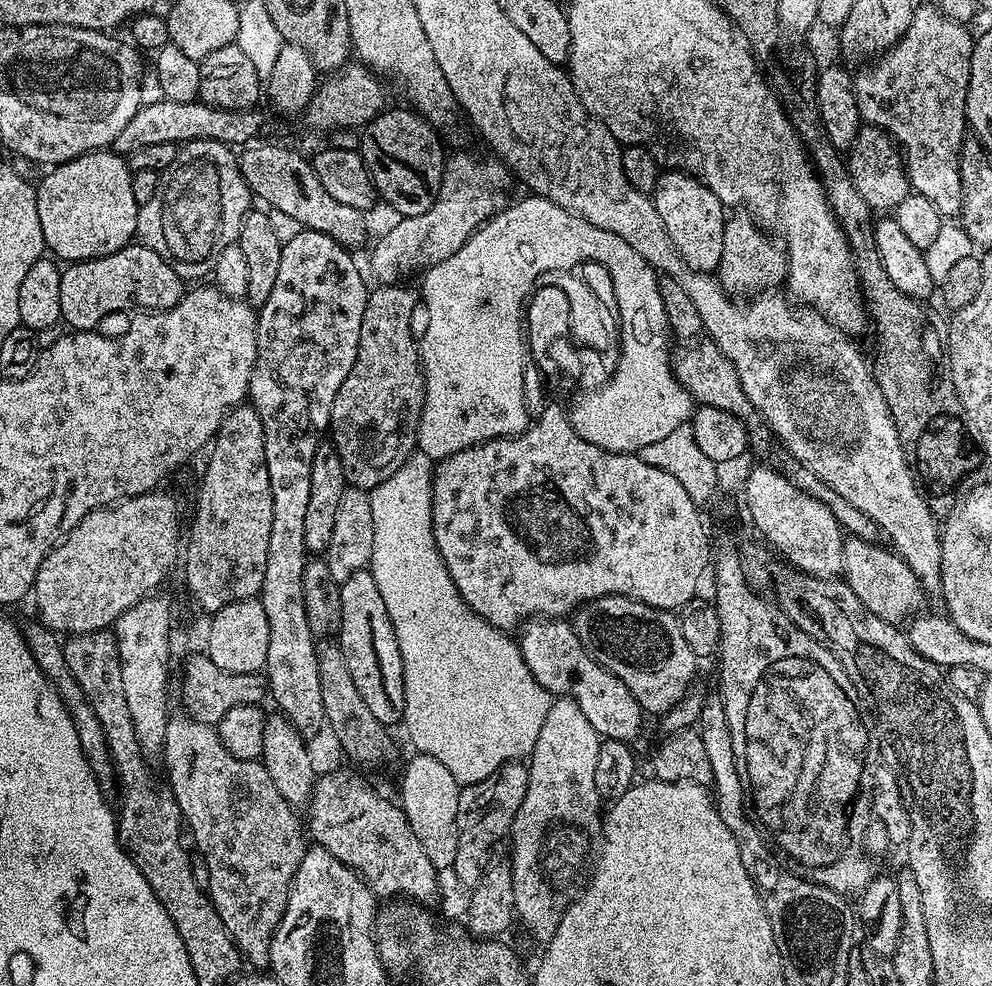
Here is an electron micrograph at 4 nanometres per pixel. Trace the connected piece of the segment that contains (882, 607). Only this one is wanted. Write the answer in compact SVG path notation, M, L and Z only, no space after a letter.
M848 538L844 541L842 562L844 583L850 586L850 590L854 590L854 594L858 594L858 602L862 602L862 606L866 606L870 614L900 626L921 611L920 603L926 599L924 587L918 582L918 578L914 578L910 566L906 566L903 558L896 555L895 551L880 544Z

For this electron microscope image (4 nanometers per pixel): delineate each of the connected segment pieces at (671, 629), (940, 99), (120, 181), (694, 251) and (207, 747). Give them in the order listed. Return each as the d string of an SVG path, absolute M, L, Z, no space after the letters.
M603 596L590 600L576 609L570 620L572 629L578 634L582 646L596 660L613 672L619 680L634 694L645 713L663 714L670 711L693 687L698 657L690 650L686 638L682 635L679 619L669 609L646 606L637 600L625 596Z
M921 6L916 9L914 18L910 22L910 30L906 30L906 34L902 34L900 41L892 48L887 49L875 61L877 64L873 68L864 68L860 73L857 71L854 76L856 101L858 102L861 121L873 128L883 128L896 141L904 157L904 168L908 171L908 183L911 191L922 194L922 198L928 199L929 202L934 202L938 214L945 218L959 217L960 207L962 206L962 182L958 178L958 162L960 161L962 142L966 135L966 98L970 86L970 66L972 65L972 46L974 43L973 33L970 34L968 31L969 29L965 25L959 24L954 18L948 18L946 14L942 14L934 6L928 6L928 8Z
M112 150L85 152L84 155L73 156L66 163L55 165L45 172L48 173L36 184L38 222L42 222L44 247L53 257L64 262L97 260L133 243L140 205L134 202L132 172L129 161L123 155Z
M679 170L661 171L656 188L650 195L658 210L658 218L666 230L670 242L676 247L676 253L680 255L682 262L687 268L692 268L696 272L715 273L720 267L722 258L722 234L726 219L726 205L701 180L691 176L688 172Z
M181 714L169 719L162 763L168 771L167 787L176 797L183 823L187 831L188 828L192 831L197 850L204 852L204 864L208 867L206 891L218 910L218 918L222 918L230 938L247 963L249 960L252 964L267 965L272 936L278 922L282 922L292 879L296 877L306 851L306 832L302 820L296 817L299 816L297 809L282 798L260 760L234 758L234 754L222 746L219 731L213 725L198 722L193 716Z

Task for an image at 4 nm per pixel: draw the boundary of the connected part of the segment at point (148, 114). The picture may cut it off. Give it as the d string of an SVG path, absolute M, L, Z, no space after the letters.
M162 99L153 104L141 104L134 118L130 118L130 122L126 122L126 127L118 133L118 138L114 138L111 147L117 153L131 154L142 150L142 146L155 146L158 142L183 146L190 140L213 140L229 146L244 146L257 139L255 136L259 134L263 124L264 116L260 110L222 110L202 104L199 99L194 102L170 102Z

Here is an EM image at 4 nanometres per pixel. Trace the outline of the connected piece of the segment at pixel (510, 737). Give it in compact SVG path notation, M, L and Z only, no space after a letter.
M417 450L386 482L371 489L374 550L370 571L382 594L382 602L386 602L386 614L390 614L394 638L398 638L398 650L402 654L406 694L402 728L408 731L419 755L438 758L462 786L483 785L491 781L502 765L531 757L554 697L530 674L519 643L509 633L490 626L458 594L458 586L454 586L454 578L450 578L450 570L434 542L433 471L434 461Z

